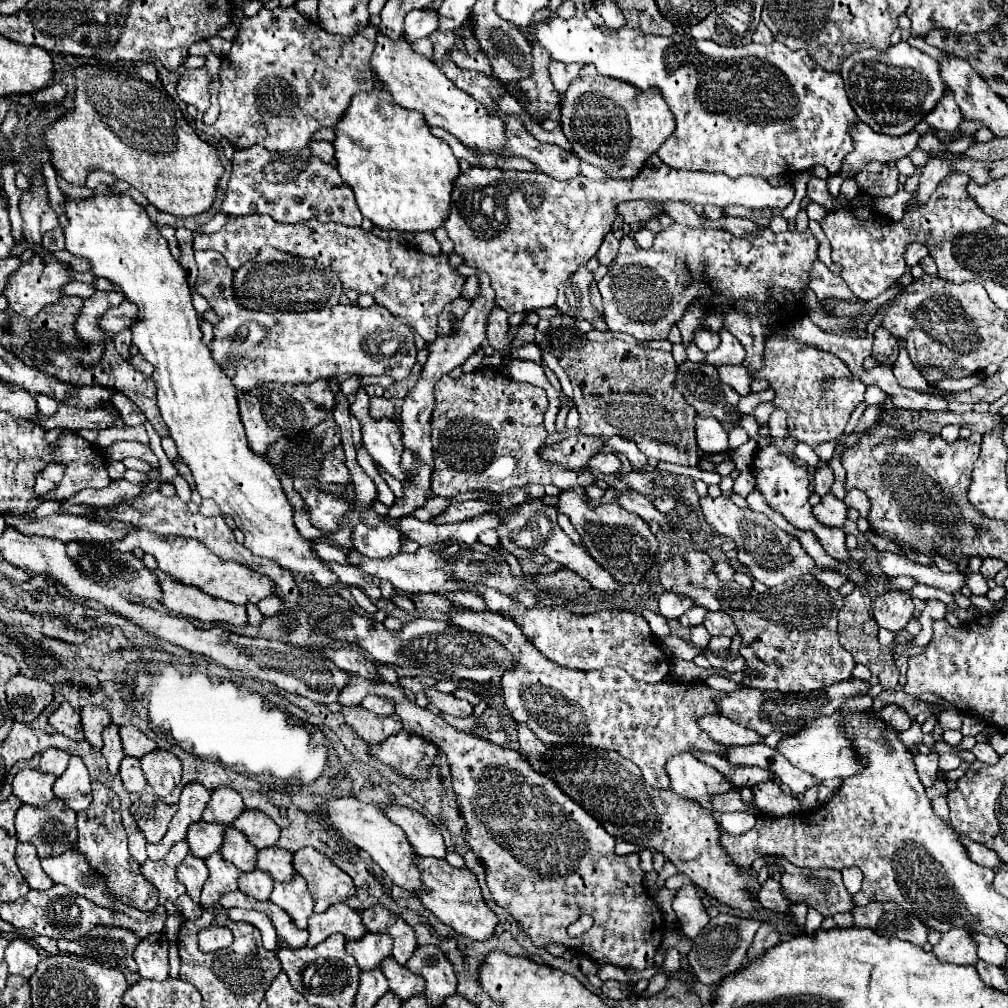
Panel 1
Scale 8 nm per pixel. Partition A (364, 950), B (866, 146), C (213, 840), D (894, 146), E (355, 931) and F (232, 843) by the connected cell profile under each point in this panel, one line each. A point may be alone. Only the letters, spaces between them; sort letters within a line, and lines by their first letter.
A
B D
C
E
F

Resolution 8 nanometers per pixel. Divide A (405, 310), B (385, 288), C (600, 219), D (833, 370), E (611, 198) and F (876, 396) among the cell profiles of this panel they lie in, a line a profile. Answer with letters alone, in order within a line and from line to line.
A B
C E
D
F

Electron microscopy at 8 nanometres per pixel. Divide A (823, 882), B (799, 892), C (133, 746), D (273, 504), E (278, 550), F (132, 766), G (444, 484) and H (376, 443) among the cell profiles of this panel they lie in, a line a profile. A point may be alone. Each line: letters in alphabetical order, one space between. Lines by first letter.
A B
C
D E
F
G
H

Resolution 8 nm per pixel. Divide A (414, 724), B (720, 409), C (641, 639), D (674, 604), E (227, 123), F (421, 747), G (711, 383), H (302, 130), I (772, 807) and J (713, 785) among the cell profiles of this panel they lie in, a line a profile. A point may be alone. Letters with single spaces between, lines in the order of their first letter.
A
B G
C
D
E H
F
I
J

